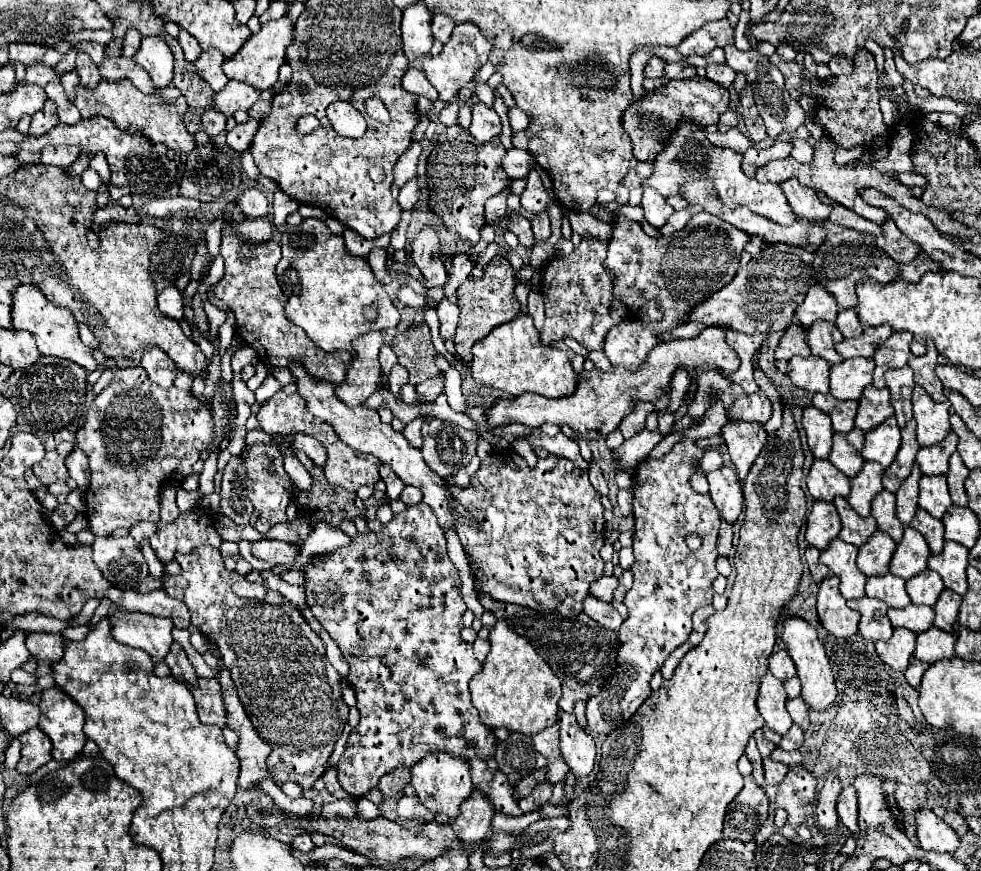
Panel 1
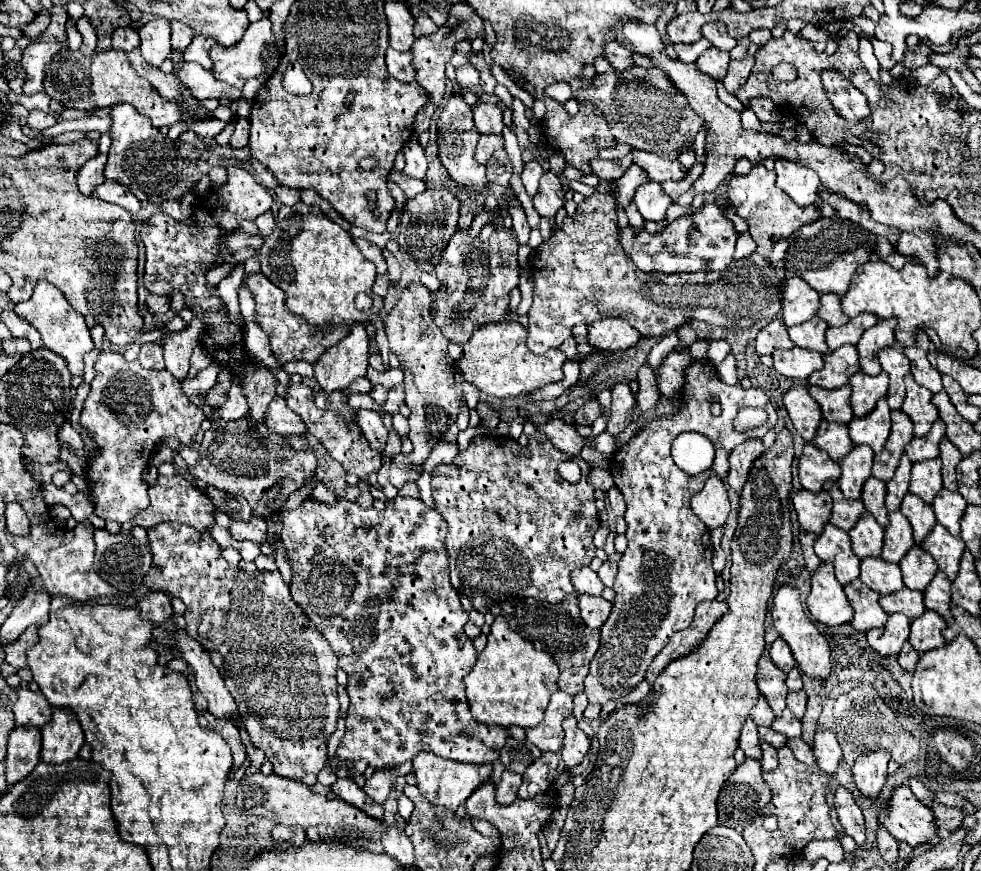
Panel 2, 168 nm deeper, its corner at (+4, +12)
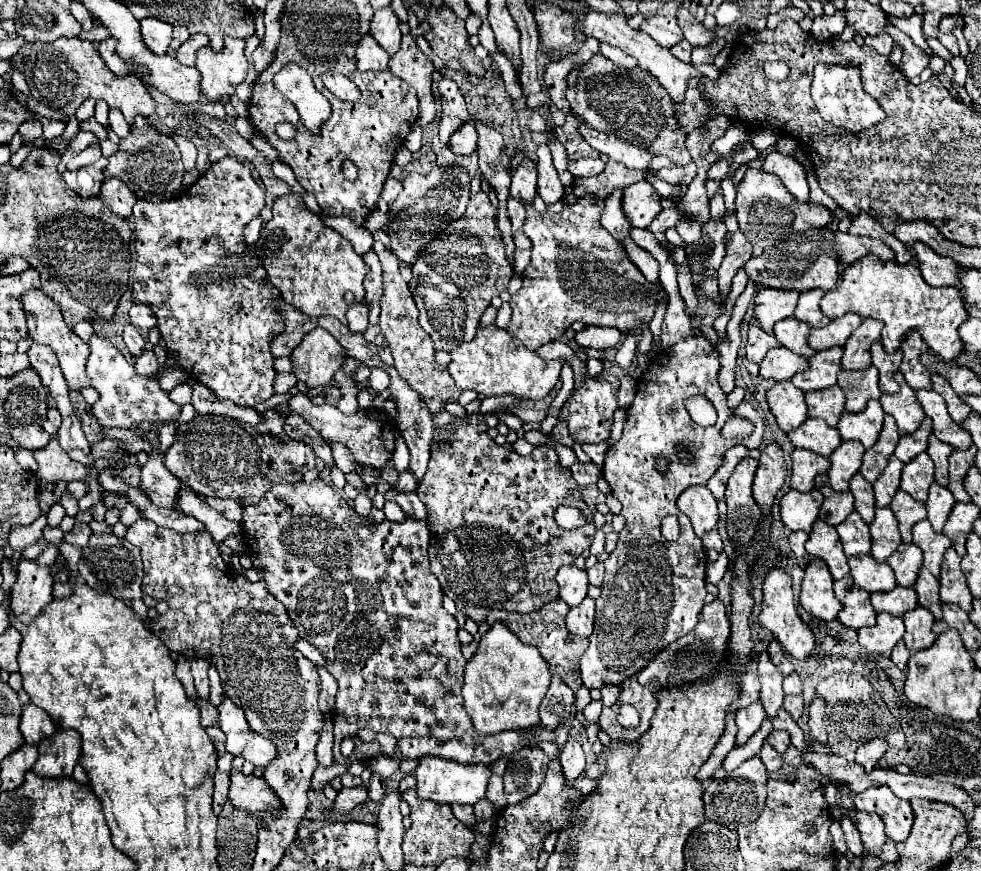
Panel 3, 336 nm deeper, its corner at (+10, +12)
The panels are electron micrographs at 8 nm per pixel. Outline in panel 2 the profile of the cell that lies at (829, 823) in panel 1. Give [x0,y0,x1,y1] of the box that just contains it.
[812,730,842,778]

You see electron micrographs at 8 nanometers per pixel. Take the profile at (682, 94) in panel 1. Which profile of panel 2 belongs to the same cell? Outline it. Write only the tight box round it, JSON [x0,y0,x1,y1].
[578,68,704,158]

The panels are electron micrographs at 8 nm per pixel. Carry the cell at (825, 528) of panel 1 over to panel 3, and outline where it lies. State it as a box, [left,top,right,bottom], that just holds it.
[780,490,824,532]

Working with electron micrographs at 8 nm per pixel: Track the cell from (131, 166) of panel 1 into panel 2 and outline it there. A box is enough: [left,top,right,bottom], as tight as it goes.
[104,104,182,194]

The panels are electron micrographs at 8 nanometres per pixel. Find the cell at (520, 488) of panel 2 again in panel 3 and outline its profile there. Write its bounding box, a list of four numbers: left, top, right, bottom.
[416,410,594,624]

